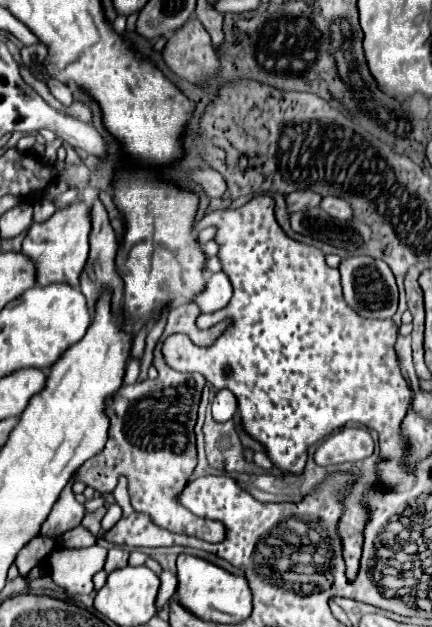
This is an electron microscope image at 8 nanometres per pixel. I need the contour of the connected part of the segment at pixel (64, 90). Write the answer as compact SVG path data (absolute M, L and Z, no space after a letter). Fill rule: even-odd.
M50 78L50 80L48 80L48 88L50 88L50 92L56 96L56 100L58 100L62 106L66 106L66 108L72 106L72 102L74 102L74 100L72 100L72 90L70 90L66 84Z

